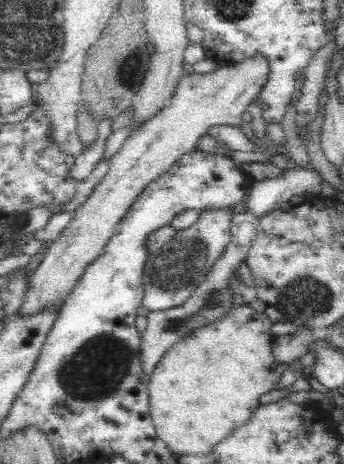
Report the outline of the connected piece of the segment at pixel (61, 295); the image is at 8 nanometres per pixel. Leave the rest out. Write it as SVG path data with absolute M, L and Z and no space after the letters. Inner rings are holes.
M262 54L254 55L242 62L218 67L217 70L207 74L184 74L169 102L168 107L162 109L158 115L149 119L139 127L122 144L120 151L111 155L108 159L110 165L107 175L94 187L86 201L73 212L72 219L56 239L47 247L44 257L38 264L33 274L29 277L29 286L24 298L24 305L19 311L22 314L32 314L44 310L56 299L65 299L76 285L76 281L89 263L92 263L104 249L108 240L114 235L116 225L128 213L136 198L144 191L144 188L170 171L181 155L190 153L198 145L199 139L206 135L209 127L215 125L230 125L240 127L242 114L247 111L252 101L262 92L264 85L270 77L270 62Z

